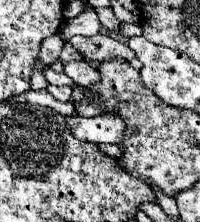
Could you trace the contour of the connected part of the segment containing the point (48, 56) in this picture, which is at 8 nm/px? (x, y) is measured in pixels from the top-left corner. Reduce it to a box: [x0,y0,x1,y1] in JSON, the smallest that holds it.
[38,34,64,66]

